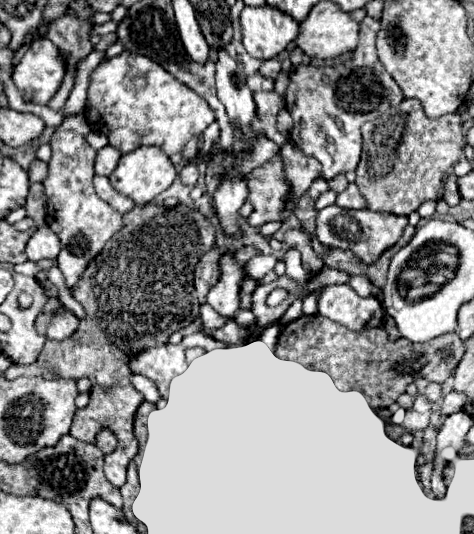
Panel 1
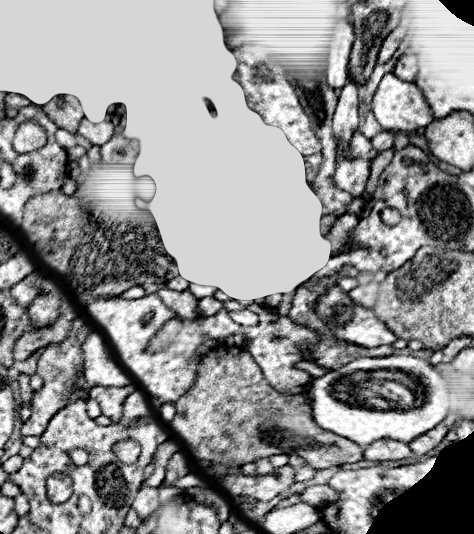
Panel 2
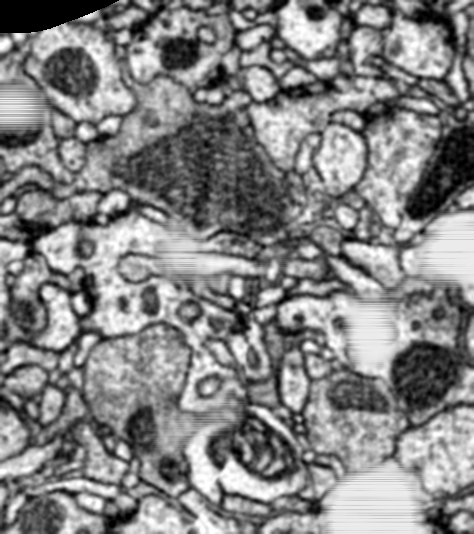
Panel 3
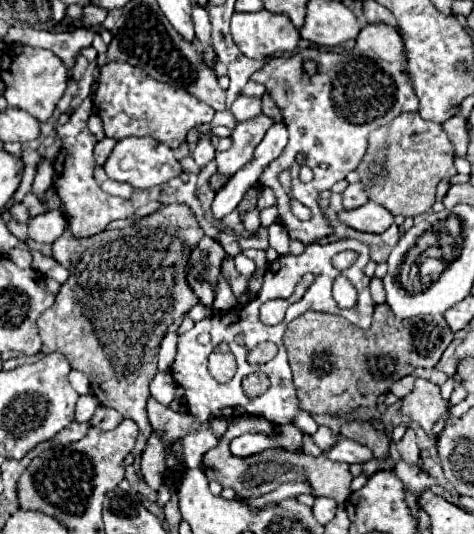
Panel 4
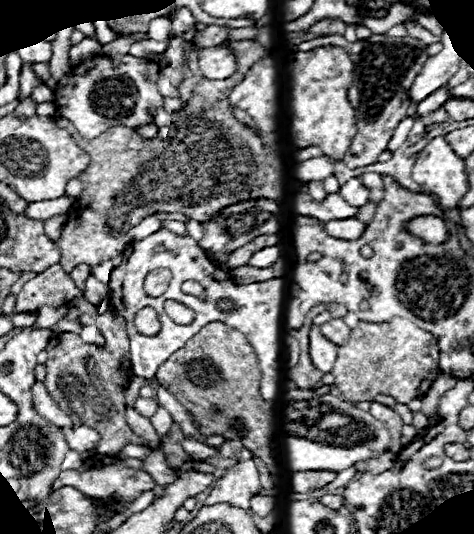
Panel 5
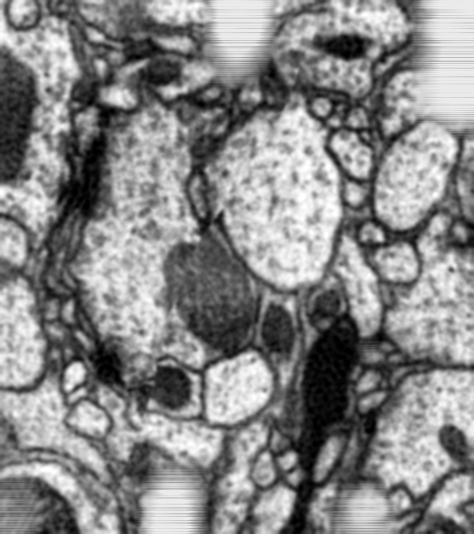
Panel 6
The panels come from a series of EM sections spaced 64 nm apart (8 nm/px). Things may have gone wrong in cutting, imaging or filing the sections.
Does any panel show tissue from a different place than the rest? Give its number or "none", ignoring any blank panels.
6

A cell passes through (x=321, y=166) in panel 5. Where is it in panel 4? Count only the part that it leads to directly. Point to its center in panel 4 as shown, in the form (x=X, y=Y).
(x=205, y=152)

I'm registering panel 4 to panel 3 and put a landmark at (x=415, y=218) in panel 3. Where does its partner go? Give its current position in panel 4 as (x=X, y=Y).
(x=206, y=92)

